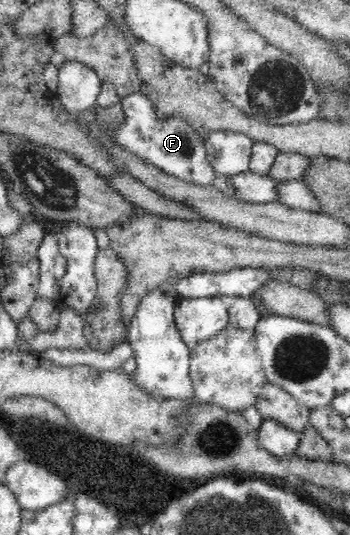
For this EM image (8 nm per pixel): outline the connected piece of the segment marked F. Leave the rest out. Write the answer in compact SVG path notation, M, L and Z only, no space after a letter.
M141 92L125 96L123 107L123 124L119 128L110 128L107 135L118 145L137 155L150 165L185 181L196 185L214 183L217 173L208 161L204 139L180 116L162 118L157 115L151 100Z

